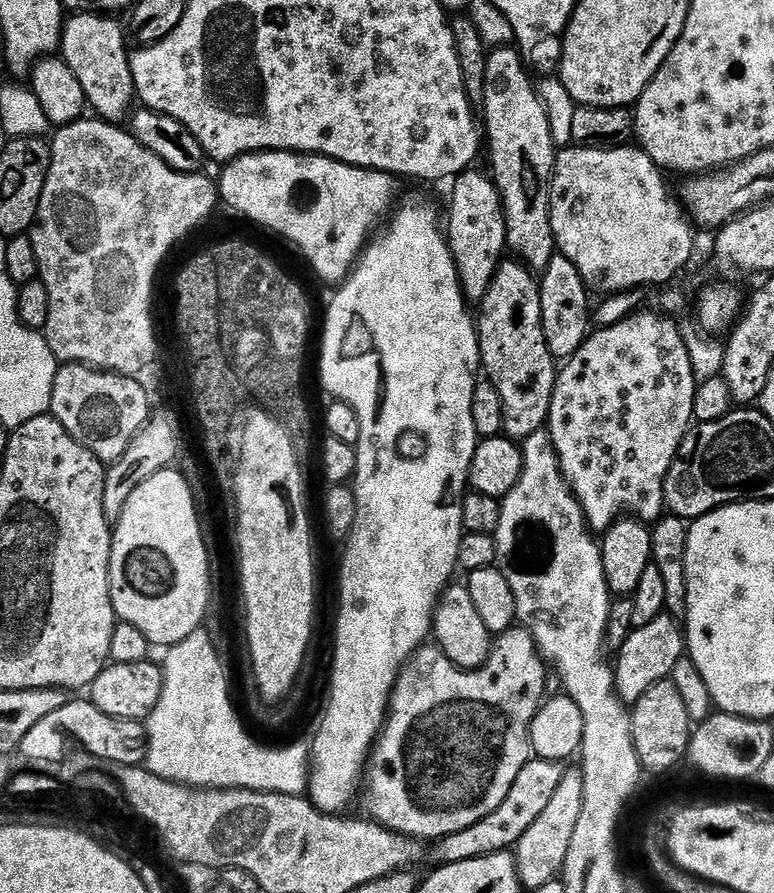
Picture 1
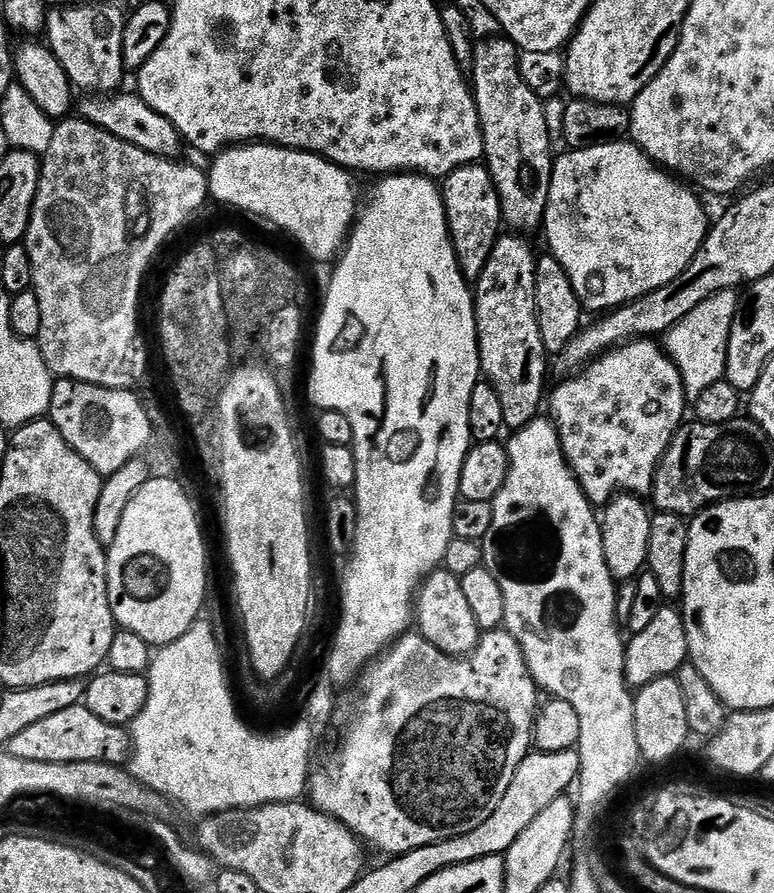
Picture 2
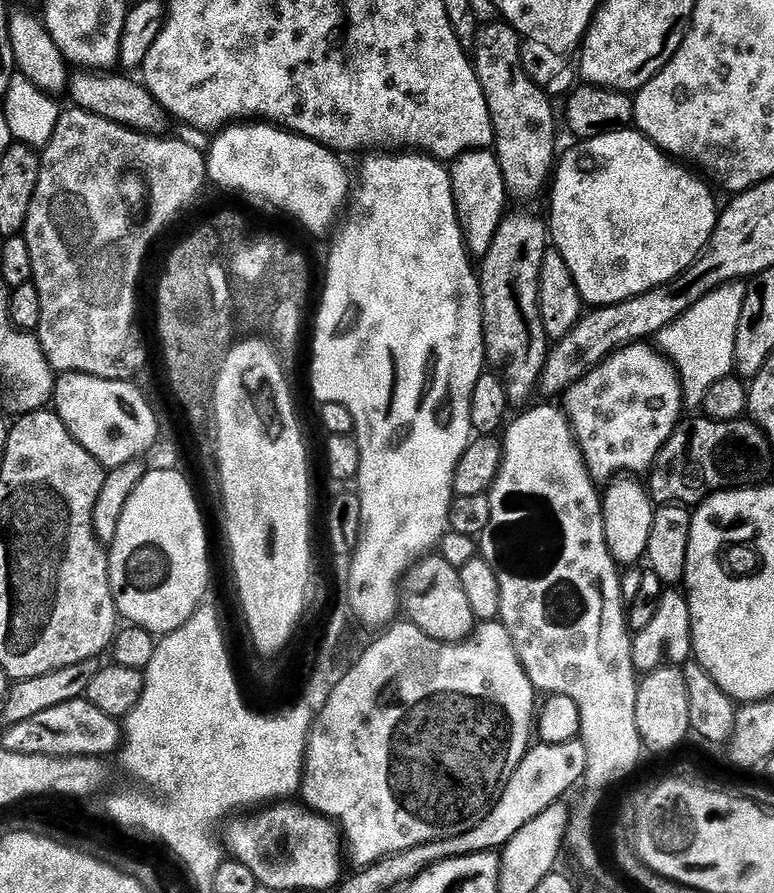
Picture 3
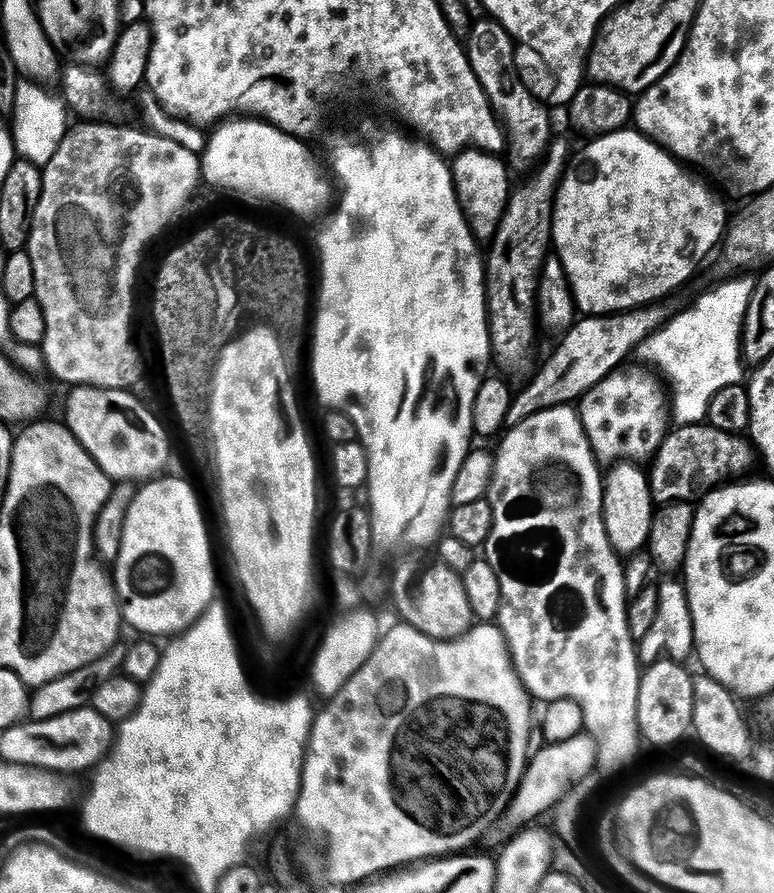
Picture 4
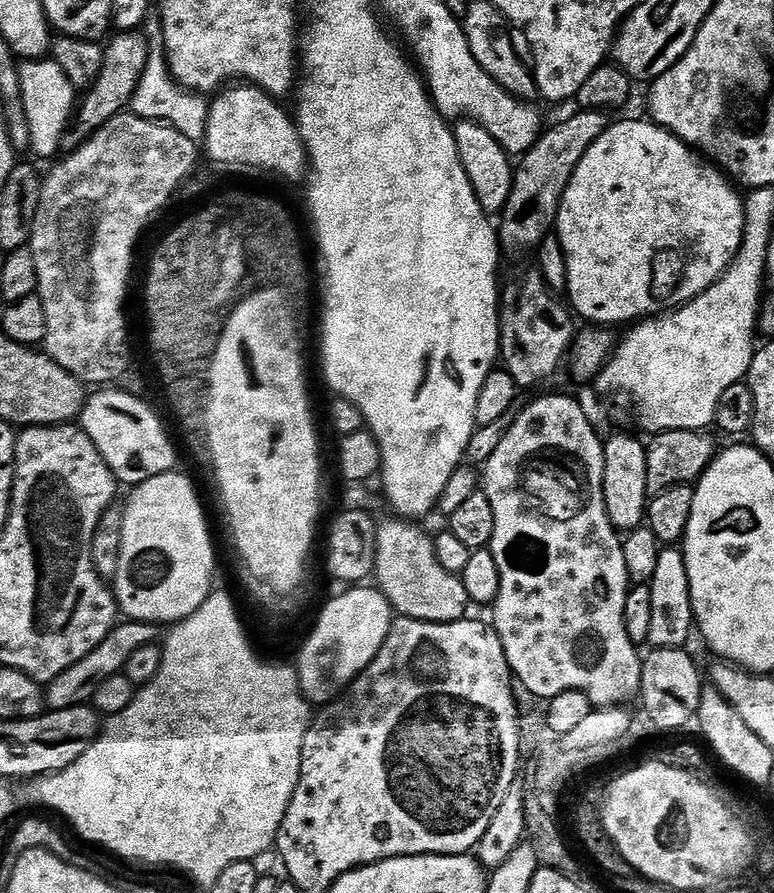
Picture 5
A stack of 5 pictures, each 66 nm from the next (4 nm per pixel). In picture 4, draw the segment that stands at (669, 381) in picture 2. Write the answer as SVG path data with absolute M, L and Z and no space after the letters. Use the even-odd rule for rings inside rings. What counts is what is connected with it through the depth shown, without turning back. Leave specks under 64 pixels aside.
M624 371L610 373L585 393L578 404L582 426L592 443L596 459L600 462L618 462L624 459L647 461L655 457L670 431L670 400L665 385L655 375L652 377L644 372Z

